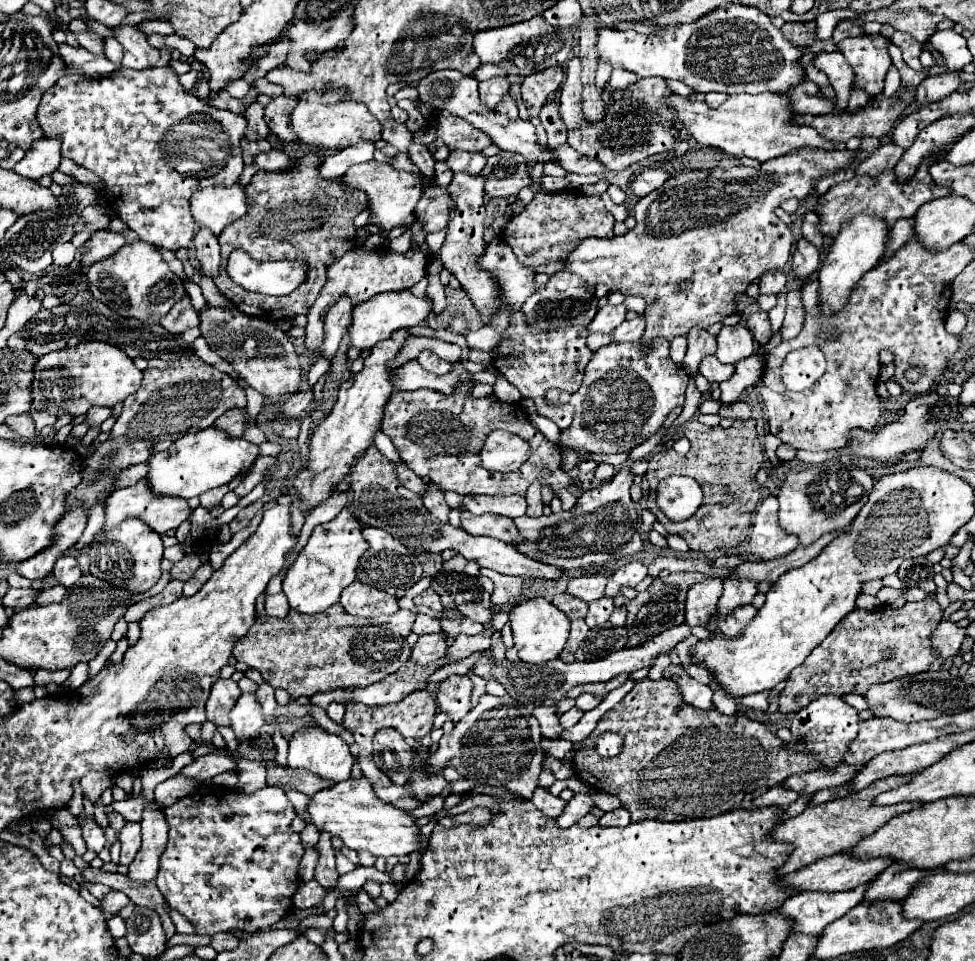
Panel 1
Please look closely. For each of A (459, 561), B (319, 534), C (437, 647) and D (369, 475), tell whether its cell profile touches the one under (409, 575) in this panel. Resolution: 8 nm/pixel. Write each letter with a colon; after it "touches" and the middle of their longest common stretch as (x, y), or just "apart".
A: apart
B: touches (363, 552)
C: apart
D: touches (391, 535)

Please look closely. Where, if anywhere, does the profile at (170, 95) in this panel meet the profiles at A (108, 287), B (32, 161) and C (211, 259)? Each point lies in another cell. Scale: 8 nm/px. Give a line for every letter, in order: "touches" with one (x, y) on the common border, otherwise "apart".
A: touches (149, 241)
B: touches (60, 142)
C: touches (193, 237)

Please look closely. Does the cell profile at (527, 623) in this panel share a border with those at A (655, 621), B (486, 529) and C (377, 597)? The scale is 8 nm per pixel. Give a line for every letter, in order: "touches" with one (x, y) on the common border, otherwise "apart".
A: apart
B: apart
C: apart

